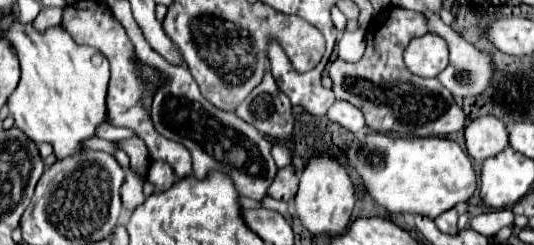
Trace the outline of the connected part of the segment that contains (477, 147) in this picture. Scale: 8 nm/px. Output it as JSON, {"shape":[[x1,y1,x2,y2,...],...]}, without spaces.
{"shape":[[494,116,476,118,472,124,466,126,464,138,466,150,476,162,492,158,508,146,508,130]]}

